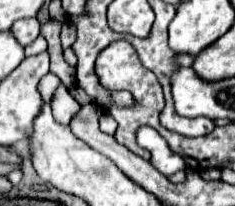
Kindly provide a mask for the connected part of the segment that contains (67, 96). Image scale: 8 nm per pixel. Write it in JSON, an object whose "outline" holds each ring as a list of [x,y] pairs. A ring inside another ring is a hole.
{"outline":[[[59,83],[59,87],[55,89],[55,93],[51,97],[51,109],[53,109],[53,117],[57,121],[61,121],[63,125],[69,125],[71,117],[79,111],[79,103],[73,99],[69,89],[63,83]]]}

